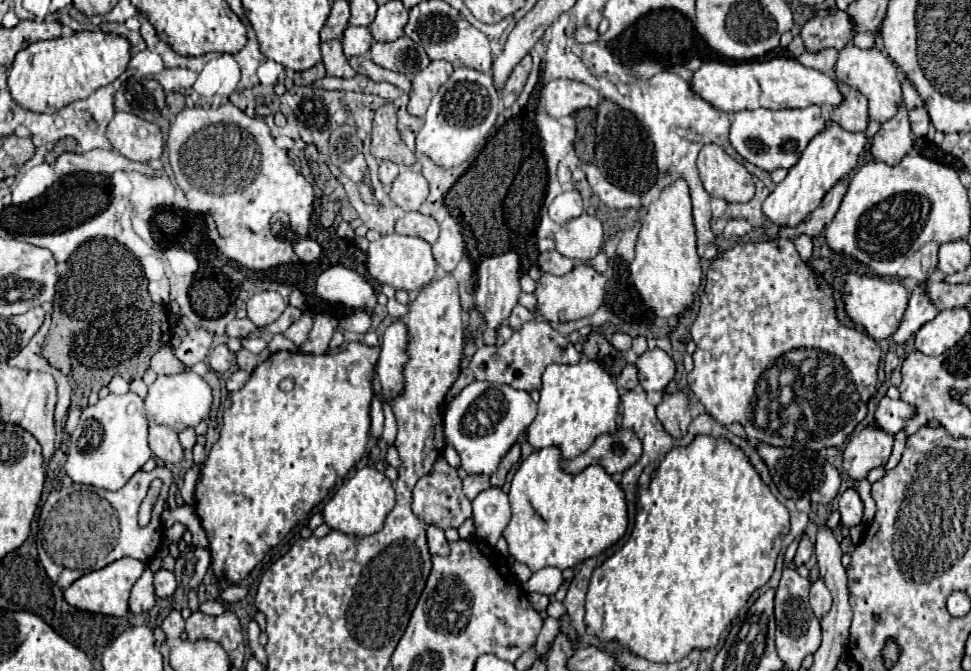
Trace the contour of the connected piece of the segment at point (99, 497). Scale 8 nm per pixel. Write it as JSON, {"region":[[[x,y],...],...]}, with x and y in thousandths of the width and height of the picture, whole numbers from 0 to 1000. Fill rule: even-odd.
{"region":[[[161,696],[154,705],[142,702],[132,717],[132,723],[128,723],[122,732],[109,732],[109,729],[74,720],[70,732],[66,732],[64,744],[54,744],[51,762],[41,768],[41,803],[39,803],[39,830],[51,866],[58,869],[62,878],[70,878],[84,857],[101,851],[126,830],[138,830],[148,839],[154,836],[161,827],[167,803],[165,765],[171,753],[175,720],[177,720],[177,705],[171,696]],[[159,714],[167,717],[167,735],[159,750],[154,782],[144,785],[142,759],[150,744]]]}

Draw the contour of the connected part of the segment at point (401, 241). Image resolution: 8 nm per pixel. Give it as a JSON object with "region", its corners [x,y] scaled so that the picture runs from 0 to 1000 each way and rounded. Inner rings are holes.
{"region":[[[410,347],[395,350],[389,359],[381,362],[377,380],[379,380],[379,386],[377,386],[379,407],[389,422],[398,422],[406,431],[416,431],[416,434],[435,431],[449,410],[449,389],[445,386],[445,371],[433,353],[418,353],[418,350],[410,350]]]}

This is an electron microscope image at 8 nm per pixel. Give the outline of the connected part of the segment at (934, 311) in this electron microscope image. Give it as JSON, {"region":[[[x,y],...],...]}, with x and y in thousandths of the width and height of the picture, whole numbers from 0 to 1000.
{"region":[[[945,422],[941,431],[939,431],[939,440],[937,440],[937,452],[935,452],[935,461],[931,466],[931,475],[925,487],[925,493],[919,499],[921,511],[929,514],[935,502],[939,502],[952,481],[960,478],[964,469],[966,469],[966,458],[960,452],[958,443],[952,443],[952,422]]]}

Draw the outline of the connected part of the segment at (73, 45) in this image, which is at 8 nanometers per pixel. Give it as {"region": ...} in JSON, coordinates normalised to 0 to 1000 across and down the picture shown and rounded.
{"region":[[[84,46],[74,55],[37,61],[16,82],[8,109],[8,133],[21,159],[35,168],[54,168],[119,121],[130,106],[134,88],[132,61],[119,49]]]}

